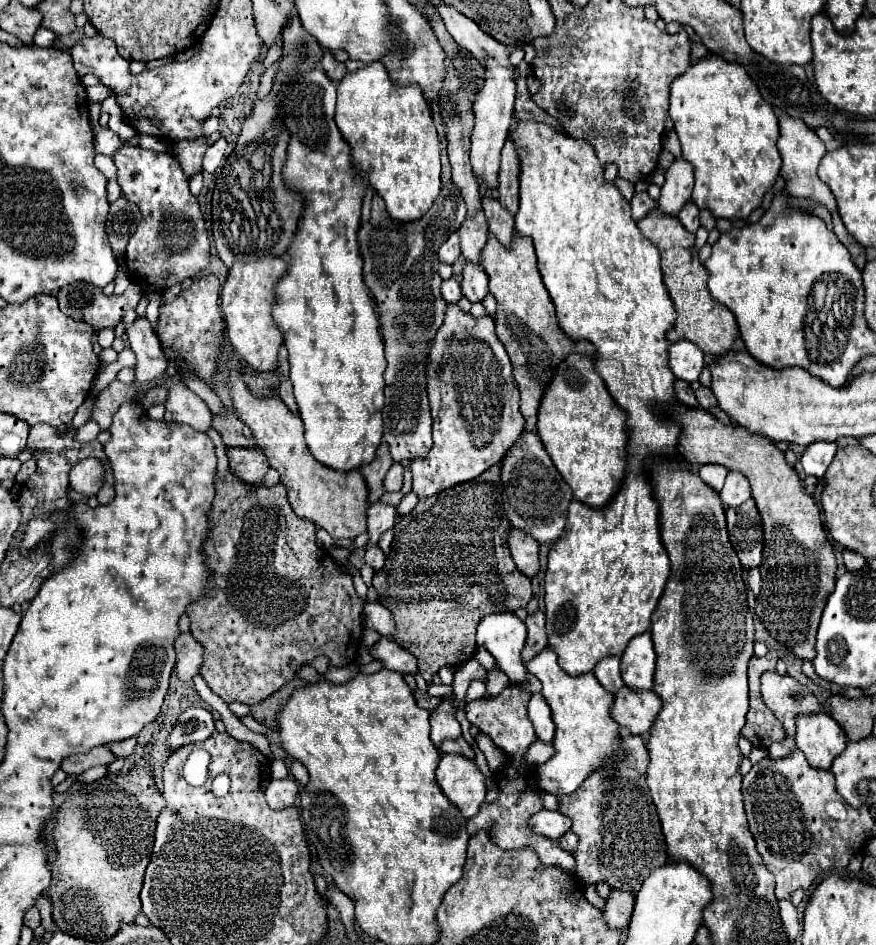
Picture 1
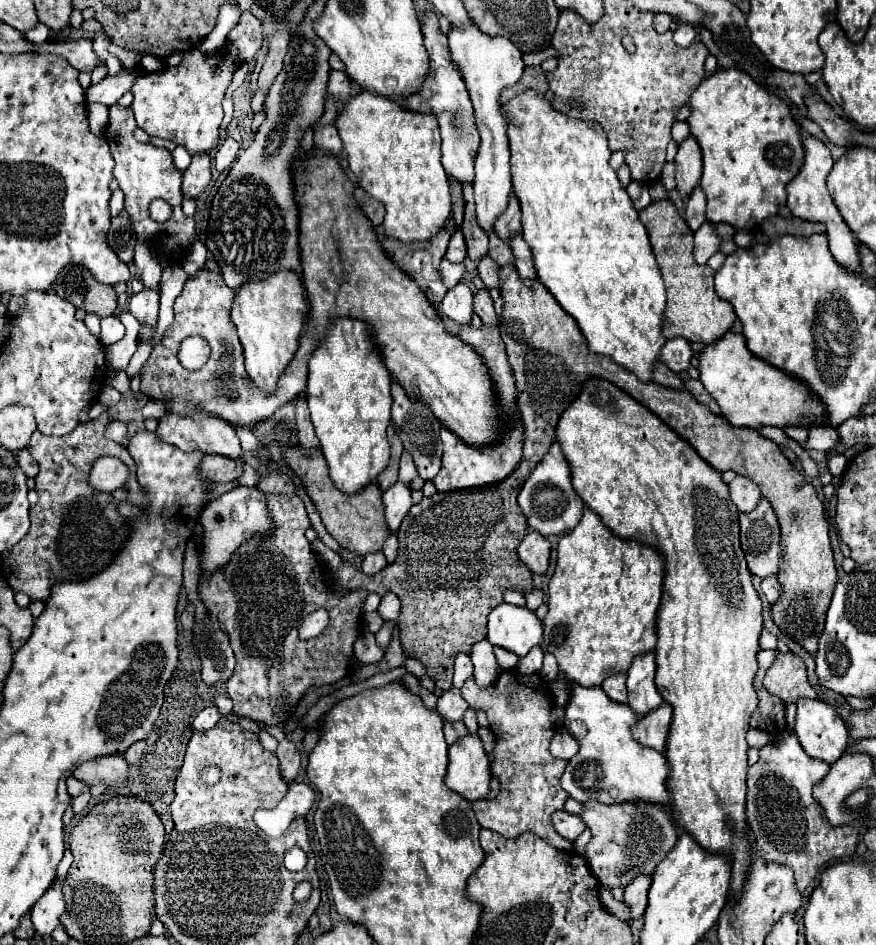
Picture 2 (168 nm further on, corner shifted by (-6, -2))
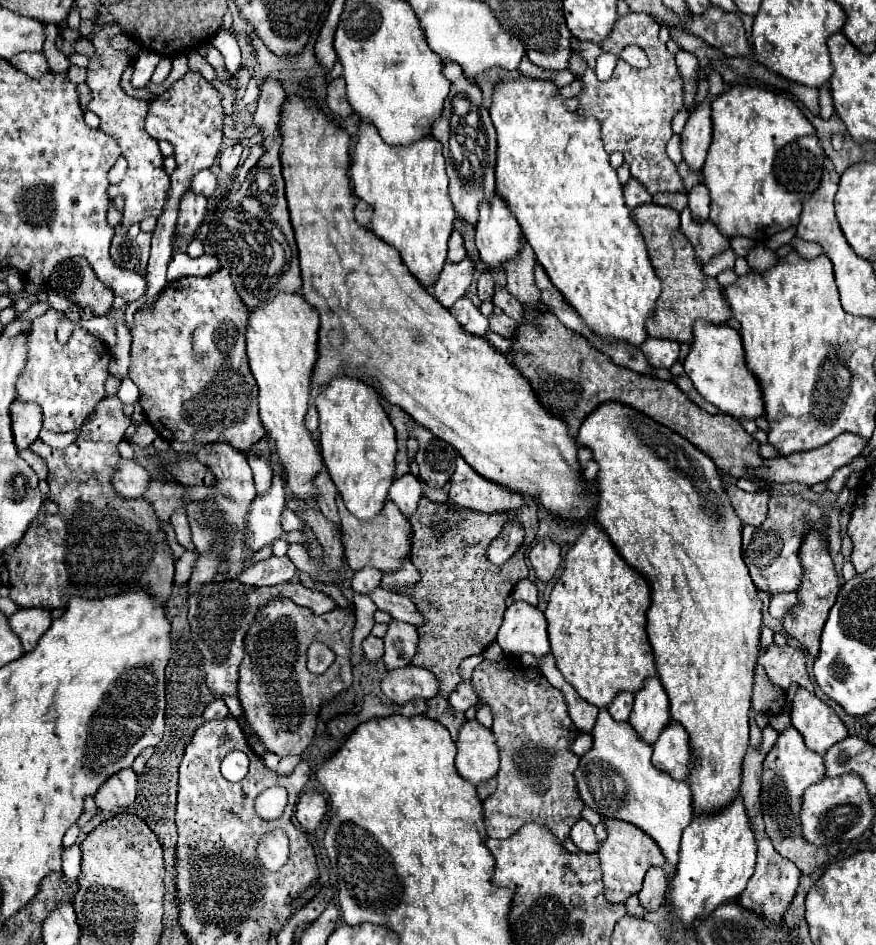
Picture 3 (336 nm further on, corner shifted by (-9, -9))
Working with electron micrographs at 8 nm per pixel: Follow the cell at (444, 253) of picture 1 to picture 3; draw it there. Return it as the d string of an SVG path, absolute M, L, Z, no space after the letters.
M454 231L452 237L450 237L450 243L448 243L448 261L450 261L450 263L460 263L462 259L466 259L464 241L462 241L460 233Z

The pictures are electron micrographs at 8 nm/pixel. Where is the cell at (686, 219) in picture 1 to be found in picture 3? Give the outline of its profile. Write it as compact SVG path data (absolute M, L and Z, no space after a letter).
M704 183L694 185L694 189L688 193L688 207L692 209L692 217L696 221L704 221L708 219L708 211L710 211L710 197L708 197L708 189Z

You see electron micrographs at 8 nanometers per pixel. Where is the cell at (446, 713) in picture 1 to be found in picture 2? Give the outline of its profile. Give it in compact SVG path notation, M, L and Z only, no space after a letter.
M449 688L447 692L443 692L443 696L437 702L437 712L447 720L461 720L467 708L469 704L465 702L461 690L457 688Z

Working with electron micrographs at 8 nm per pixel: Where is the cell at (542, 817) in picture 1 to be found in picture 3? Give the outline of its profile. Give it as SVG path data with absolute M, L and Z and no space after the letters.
M584 819L574 823L574 827L570 831L570 839L584 853L596 853L598 851L598 841L594 837L594 827Z

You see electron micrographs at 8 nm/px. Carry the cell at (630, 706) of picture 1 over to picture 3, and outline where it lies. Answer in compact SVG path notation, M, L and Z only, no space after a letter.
M670 721L652 745L652 749L652 763L658 769L670 773L678 781L686 781L692 767L692 759L688 747L688 733L680 723Z

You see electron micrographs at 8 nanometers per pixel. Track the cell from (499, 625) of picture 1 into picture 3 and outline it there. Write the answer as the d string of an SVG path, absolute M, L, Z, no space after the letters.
M524 601L512 603L504 613L496 643L506 655L532 653L536 659L546 657L550 653L550 643L544 613Z

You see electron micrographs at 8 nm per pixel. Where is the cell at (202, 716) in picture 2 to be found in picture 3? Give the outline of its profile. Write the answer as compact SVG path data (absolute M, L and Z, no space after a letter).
M214 699L208 709L204 709L204 721L220 721L220 719L226 719L228 717L228 707L224 701L220 699Z

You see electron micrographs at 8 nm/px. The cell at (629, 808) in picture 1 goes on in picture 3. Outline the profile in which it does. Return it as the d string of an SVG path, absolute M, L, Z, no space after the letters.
M604 819L608 837L602 841L598 849L602 873L604 873L604 887L606 887L606 899L610 903L622 903L626 897L636 895L642 887L642 879L650 867L662 867L664 865L664 853L662 849L648 837L642 829L636 829L636 825L620 819Z

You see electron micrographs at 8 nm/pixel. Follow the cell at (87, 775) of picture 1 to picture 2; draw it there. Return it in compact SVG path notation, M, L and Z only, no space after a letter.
M85 786L85 792L83 792L81 796L77 796L77 798L73 798L73 802L71 802L71 806L73 806L73 814L79 816L79 814L87 808L89 800L91 800L91 796L89 796L89 786Z

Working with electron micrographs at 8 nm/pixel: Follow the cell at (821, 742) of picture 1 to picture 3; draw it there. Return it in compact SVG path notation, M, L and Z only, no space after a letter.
M806 689L796 691L790 717L792 725L804 737L806 747L816 753L824 755L830 745L848 737L848 729L834 709Z

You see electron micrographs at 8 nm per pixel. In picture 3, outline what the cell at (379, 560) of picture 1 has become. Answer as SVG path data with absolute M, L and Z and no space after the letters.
M364 567L364 569L360 569L360 571L354 575L354 579L352 579L352 589L358 591L358 593L362 593L362 595L366 595L366 593L370 593L374 587L380 585L382 575L384 575L384 573L378 571L378 569Z

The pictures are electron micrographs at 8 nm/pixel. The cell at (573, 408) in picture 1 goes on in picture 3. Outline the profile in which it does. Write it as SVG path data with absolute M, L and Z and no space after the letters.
M612 401L612 403L598 405L582 421L578 435L576 435L576 441L578 441L578 445L588 447L592 451L594 461L598 463L598 475L594 479L594 487L596 487L596 507L592 511L594 521L598 525L602 525L602 529L608 533L610 541L616 545L620 555L634 569L638 569L642 575L646 575L646 579L650 581L650 587L652 587L652 605L648 609L648 639L650 639L650 645L654 649L654 661L656 661L656 667L658 667L658 677L660 677L664 691L670 699L672 719L678 721L690 737L690 753L692 753L694 767L690 769L688 785L690 785L690 791L692 791L694 813L696 815L718 813L718 811L726 809L736 799L736 793L738 793L740 781L742 781L742 763L744 763L744 755L746 755L746 749L748 749L748 713L750 713L750 707L752 707L750 699L752 699L754 667L756 667L756 661L758 661L760 627L762 627L762 601L758 597L756 585L752 583L752 579L748 575L748 567L742 559L742 521L734 513L734 509L728 501L724 481L718 475L714 461L708 455L704 455L698 447L688 443L684 437L680 437L678 433L666 429L664 425L656 423L654 419L648 419L644 413L632 409L624 403Z

